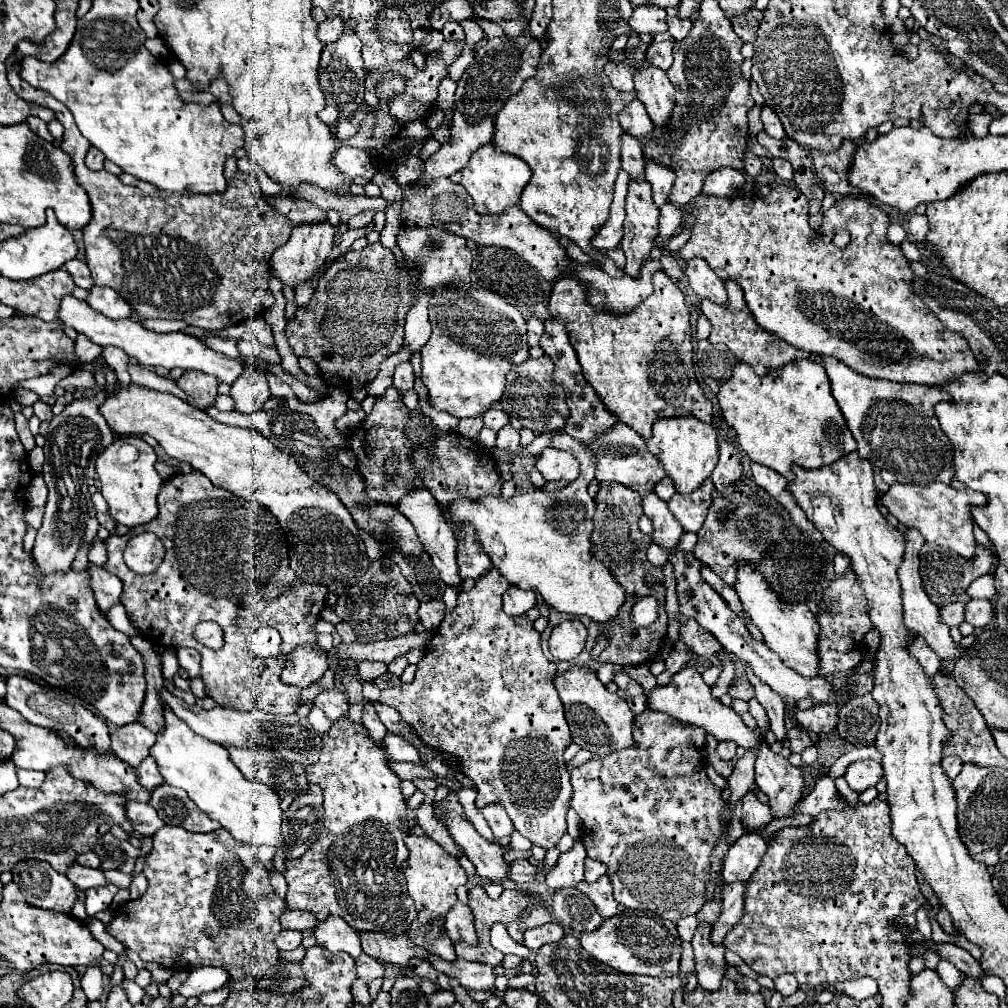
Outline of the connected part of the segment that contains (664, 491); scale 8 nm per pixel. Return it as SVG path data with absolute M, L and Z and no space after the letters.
M664 477L664 479L654 487L654 493L656 493L660 499L668 501L668 499L676 493L676 487L674 487L674 483L668 481L668 477Z

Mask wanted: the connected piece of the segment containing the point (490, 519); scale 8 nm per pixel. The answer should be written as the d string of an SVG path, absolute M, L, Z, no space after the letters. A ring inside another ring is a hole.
M582 477L560 493L534 489L530 493L516 493L510 499L502 495L480 499L460 497L446 505L446 513L458 529L470 525L476 531L492 565L514 587L534 589L556 611L586 615L598 623L618 613L624 601L624 589L602 563L592 561L590 533L594 503L588 495L588 483Z

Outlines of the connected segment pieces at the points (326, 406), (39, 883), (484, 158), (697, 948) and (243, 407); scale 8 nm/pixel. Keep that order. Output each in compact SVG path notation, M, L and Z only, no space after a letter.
M332 389L330 395L322 401L316 401L316 403L300 403L296 397L288 399L286 405L294 411L304 411L308 415L314 417L318 429L330 441L338 451L340 451L345 445L341 438L336 437L336 427L334 427L334 419L342 417L346 413L346 397L350 397L346 391L340 391L340 389Z
M18 861L12 877L26 901L34 907L70 913L76 901L76 885L46 861Z
M492 143L482 145L482 149L474 151L468 165L462 169L462 185L470 193L474 201L474 209L480 215L496 215L506 211L512 205L518 205L520 195L526 183L530 181L530 177L532 177L532 171L522 159L496 151Z
M698 923L698 929L692 937L694 957L696 957L696 975L698 985L706 991L720 989L720 983L725 976L726 968L726 945L718 943L714 945L710 941L712 935L712 923Z
M246 369L238 381L232 383L232 399L236 401L236 409L244 413L256 413L264 407L264 403L270 399L268 389L268 371L258 369Z

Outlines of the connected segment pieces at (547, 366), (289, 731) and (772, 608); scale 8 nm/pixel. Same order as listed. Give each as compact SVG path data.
M542 355L540 359L528 359L518 369L510 369L510 373L506 377L508 383L506 383L500 403L512 419L518 419L522 423L522 427L526 427L534 433L552 433L556 429L562 431L570 417L566 393L558 383L554 383L552 371L554 371L554 361L546 355Z
M166 689L160 691L160 699L162 699L162 703L170 705L172 711L180 719L184 719L196 735L200 735L208 741L214 741L218 745L240 747L240 749L246 749L246 747L252 747L252 745L270 747L270 749L278 751L284 761L300 763L304 767L314 765L314 761L320 759L322 737L308 723L308 717L300 717L298 713L294 713L294 715L274 715L274 713L266 713L266 711L242 713L242 711L232 711L232 709L222 709L222 707L214 707L212 711L204 711L200 707L186 705L182 699L174 697Z
M752 565L738 567L738 581L734 585L744 609L750 613L754 625L762 631L764 643L780 655L786 667L794 669L802 677L818 677L820 671L820 625L816 615L806 603L784 603L766 585L764 577L752 569Z

